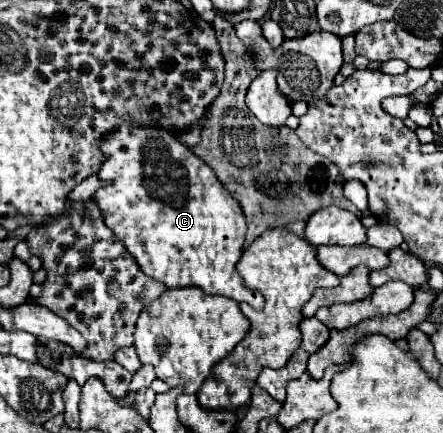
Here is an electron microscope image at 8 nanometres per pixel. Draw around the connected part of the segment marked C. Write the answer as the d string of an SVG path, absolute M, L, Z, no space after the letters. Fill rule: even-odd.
M120 126L112 134L100 138L100 152L104 162L100 164L98 178L108 182L108 190L98 190L92 202L100 208L106 226L124 242L126 250L134 256L144 274L164 282L168 288L198 286L206 294L218 294L236 302L248 302L254 308L264 304L260 292L248 290L236 272L236 262L242 256L242 244L246 234L244 212L240 204L220 186L220 180L212 174L206 162L200 162L188 146L184 146L176 132L160 126Z

